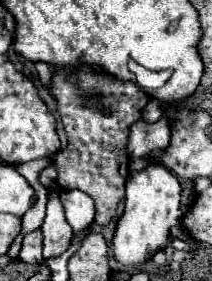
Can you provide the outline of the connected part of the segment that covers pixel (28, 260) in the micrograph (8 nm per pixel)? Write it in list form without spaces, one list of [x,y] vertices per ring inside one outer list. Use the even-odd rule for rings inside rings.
[[[34,230],[24,236],[18,260],[24,264],[42,264],[44,262],[44,258],[42,258],[42,232],[40,230]]]

